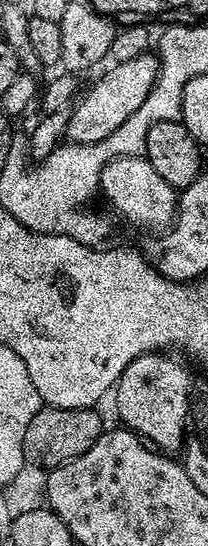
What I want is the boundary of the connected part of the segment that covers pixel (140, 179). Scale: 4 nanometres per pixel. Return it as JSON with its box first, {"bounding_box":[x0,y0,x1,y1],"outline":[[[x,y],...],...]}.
{"bounding_box":[100,155,178,229],"outline":[[[144,155],[120,156],[103,166],[101,175],[100,195],[109,199],[109,204],[129,224],[137,228],[168,229],[177,217],[178,189],[163,182],[155,166]]]}

